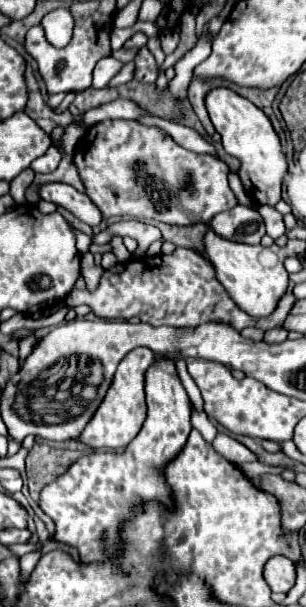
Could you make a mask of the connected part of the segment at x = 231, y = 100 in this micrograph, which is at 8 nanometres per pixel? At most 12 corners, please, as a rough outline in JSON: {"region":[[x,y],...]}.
{"region":[[231,89],[205,97],[257,205],[275,207],[287,159],[269,117]]}

